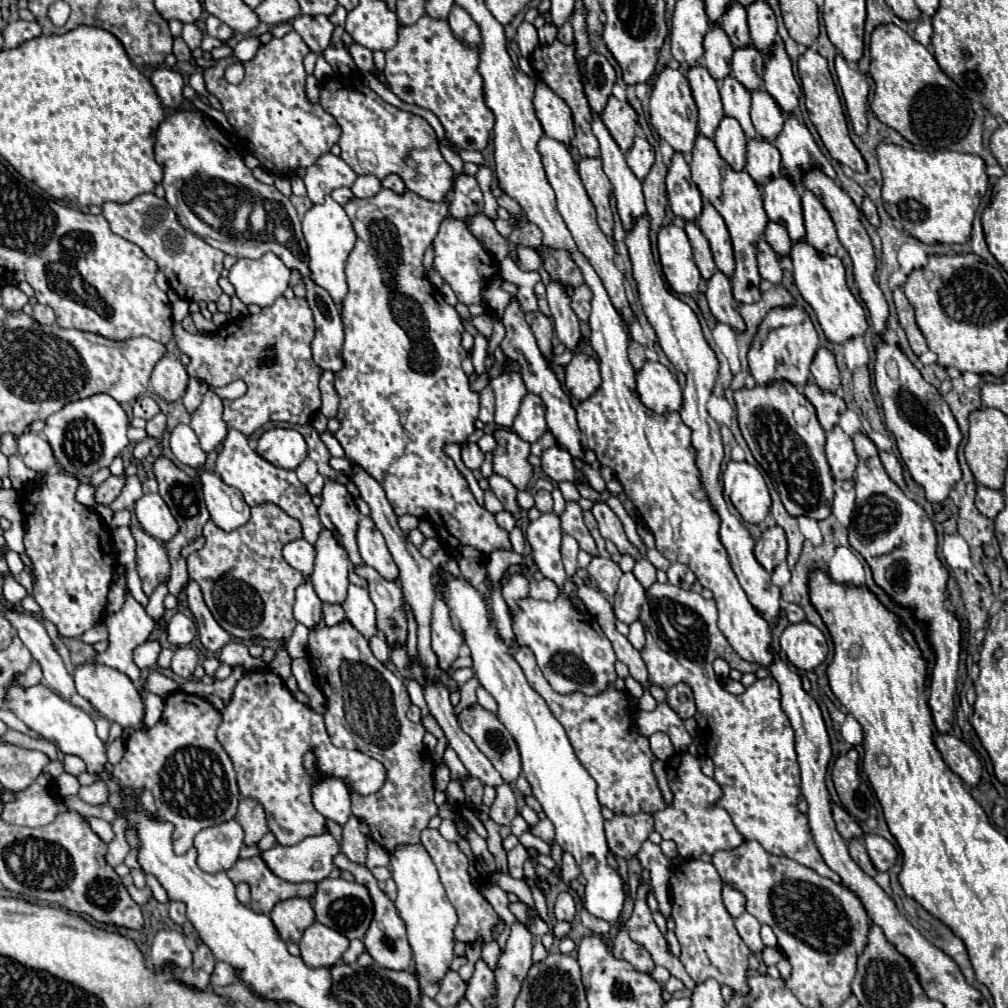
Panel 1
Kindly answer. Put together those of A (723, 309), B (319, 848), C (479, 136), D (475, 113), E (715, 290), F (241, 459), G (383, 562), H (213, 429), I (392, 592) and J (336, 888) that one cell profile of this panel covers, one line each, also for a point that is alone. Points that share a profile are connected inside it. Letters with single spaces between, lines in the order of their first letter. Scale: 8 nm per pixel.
A E
B
C D
F
G
H
I
J

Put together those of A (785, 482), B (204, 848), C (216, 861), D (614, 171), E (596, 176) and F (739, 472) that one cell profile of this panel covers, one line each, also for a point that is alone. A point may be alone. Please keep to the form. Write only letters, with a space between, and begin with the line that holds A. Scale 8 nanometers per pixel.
A
B C
D
E
F

